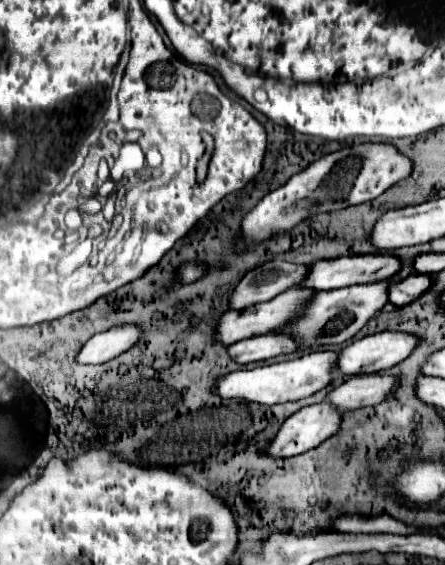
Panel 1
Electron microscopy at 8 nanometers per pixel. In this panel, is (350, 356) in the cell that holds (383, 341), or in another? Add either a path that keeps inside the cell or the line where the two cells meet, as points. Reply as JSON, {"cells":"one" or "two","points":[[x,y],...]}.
{"cells":"one","points":[[370,355]]}

